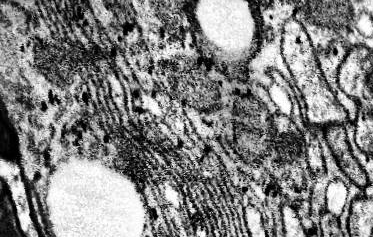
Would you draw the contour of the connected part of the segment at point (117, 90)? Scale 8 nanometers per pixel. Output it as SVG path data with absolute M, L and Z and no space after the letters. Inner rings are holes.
M114 69L110 71L110 75L104 75L104 79L106 79L108 85L110 85L110 97L112 97L116 109L118 109L118 113L120 113L120 117L122 117L122 125L124 125L124 127L132 125L130 119L128 119L128 113L126 113L126 105L124 105L124 87L122 87L122 83L118 81Z

